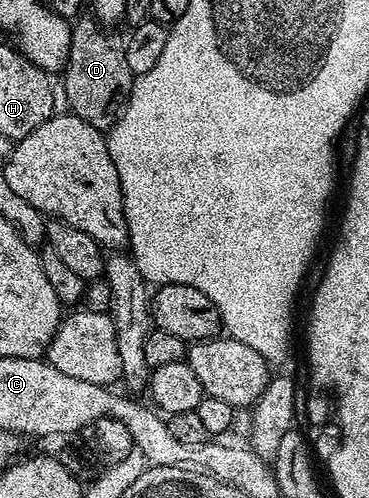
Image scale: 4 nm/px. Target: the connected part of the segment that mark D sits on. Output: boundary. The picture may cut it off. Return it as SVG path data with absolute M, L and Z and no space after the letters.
M94 18L74 20L71 29L71 52L67 55L67 66L61 72L63 78L63 95L67 98L70 114L81 117L98 131L110 132L124 110L127 97L131 93L133 76L129 61L125 61L125 43L122 38L110 35L106 26L100 25Z

